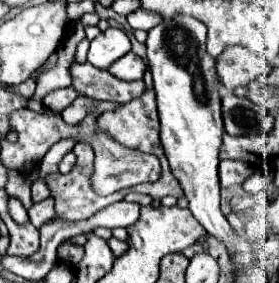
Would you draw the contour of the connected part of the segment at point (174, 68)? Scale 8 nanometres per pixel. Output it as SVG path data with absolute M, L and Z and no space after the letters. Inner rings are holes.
M175 16L173 20L165 20L159 26L147 32L147 60L153 74L153 90L157 96L157 110L161 122L161 144L165 156L169 160L173 176L179 180L187 200L189 210L197 218L197 222L217 240L221 240L237 266L251 266L253 264L253 248L233 234L229 222L225 220L223 212L219 210L219 148L225 134L223 118L221 118L221 96L219 96L219 78L215 72L215 58L211 58L205 50L205 36L207 28L203 22L193 20L189 16Z

